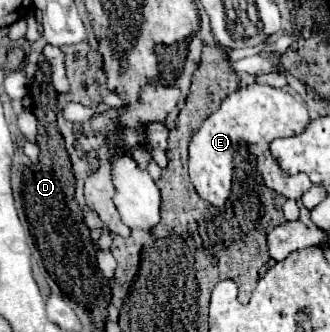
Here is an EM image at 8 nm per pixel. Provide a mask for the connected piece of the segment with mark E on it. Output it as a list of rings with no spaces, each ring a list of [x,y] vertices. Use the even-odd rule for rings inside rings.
[[[246,85],[226,97],[216,113],[212,113],[204,125],[194,133],[190,141],[190,157],[188,157],[188,175],[190,181],[196,189],[196,193],[208,201],[210,205],[224,205],[230,197],[232,181],[234,181],[234,169],[236,169],[236,157],[240,153],[248,153],[256,157],[258,161],[258,173],[262,177],[262,183],[268,189],[274,189],[276,193],[284,195],[286,199],[300,199],[302,193],[310,189],[310,179],[308,175],[286,175],[276,161],[272,159],[268,151],[268,143],[274,137],[286,137],[286,135],[296,135],[302,133],[304,127],[308,125],[310,115],[306,107],[294,99],[290,93],[282,89],[274,89],[268,85]]]

